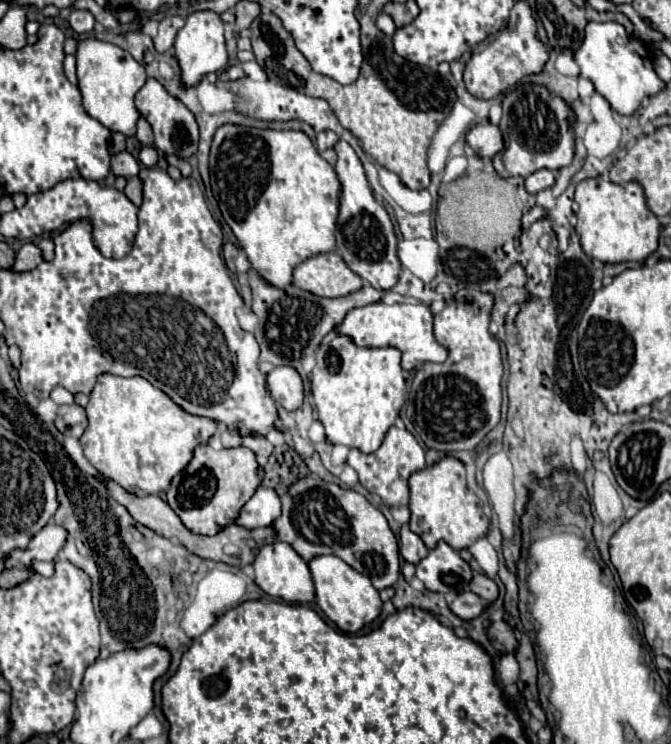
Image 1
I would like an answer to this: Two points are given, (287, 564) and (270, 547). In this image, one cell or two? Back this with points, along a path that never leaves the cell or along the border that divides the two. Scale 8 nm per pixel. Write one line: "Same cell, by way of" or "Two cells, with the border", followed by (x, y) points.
Same cell, by way of (271, 571)

